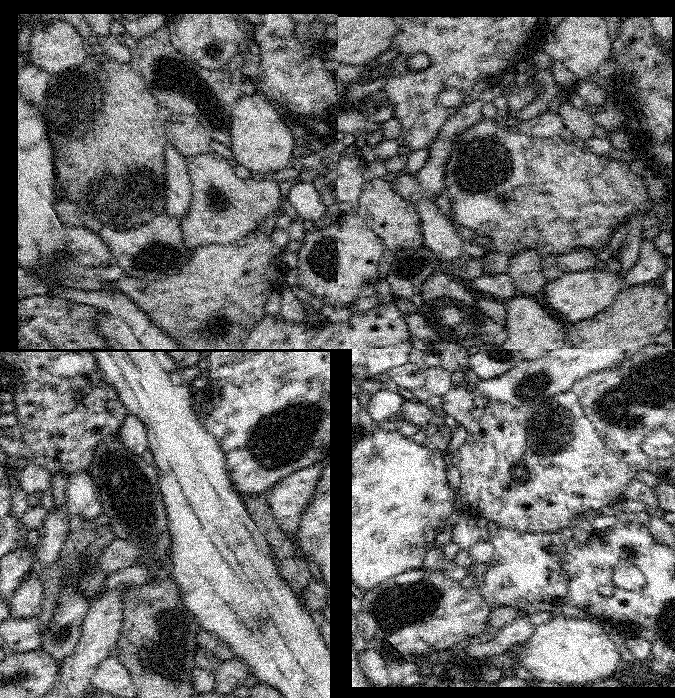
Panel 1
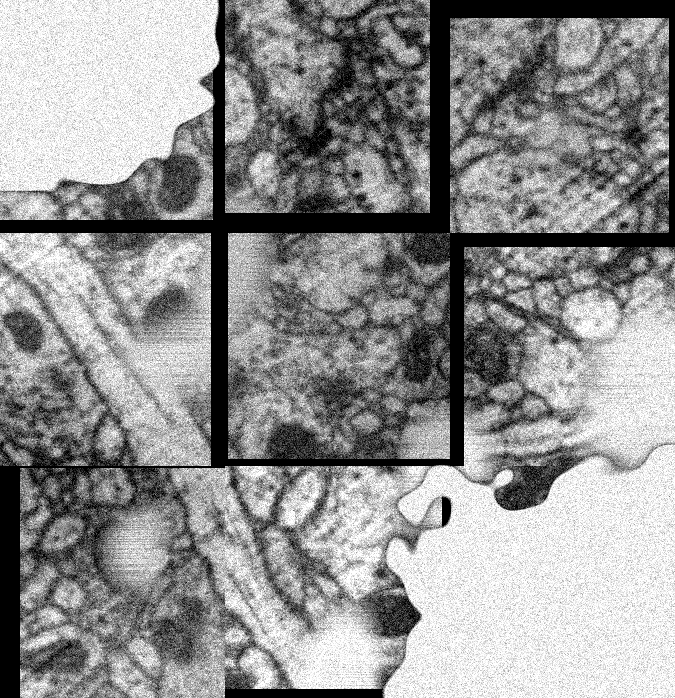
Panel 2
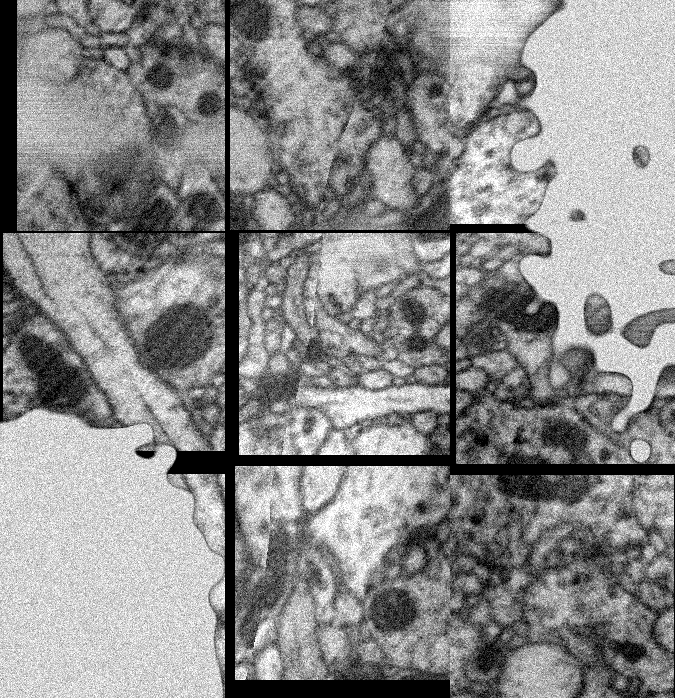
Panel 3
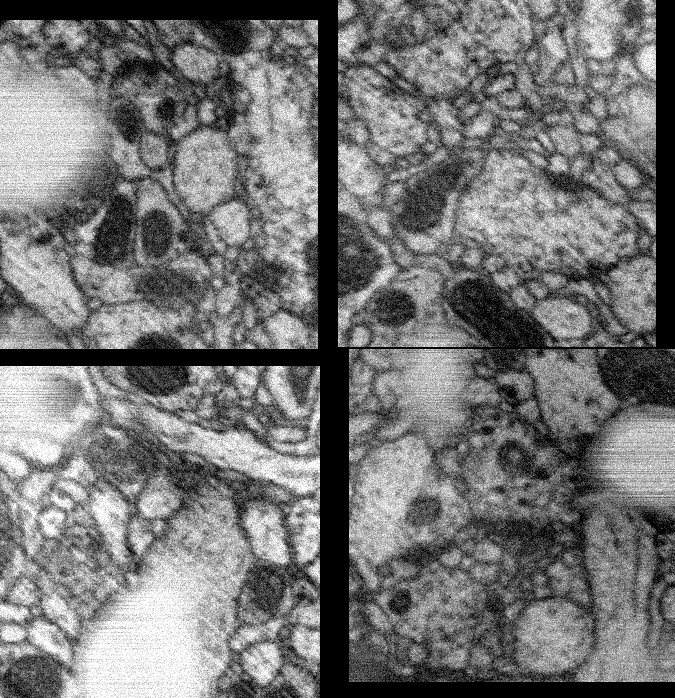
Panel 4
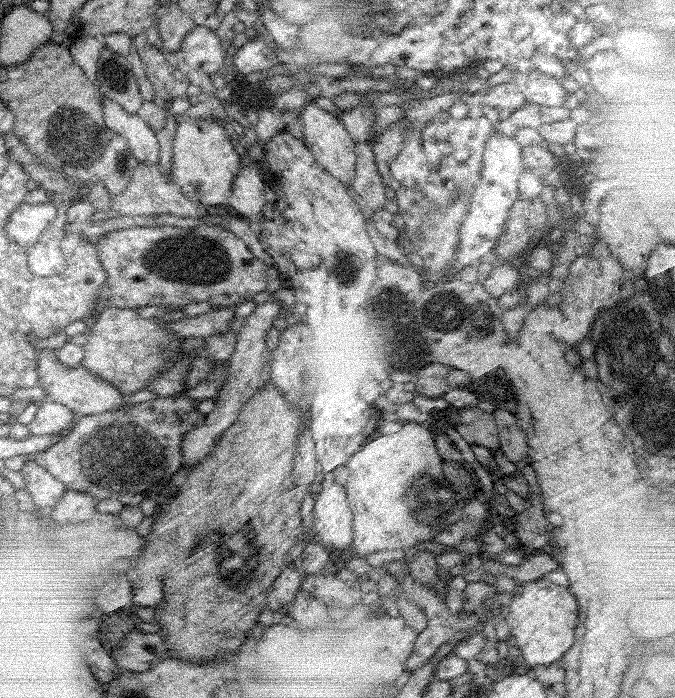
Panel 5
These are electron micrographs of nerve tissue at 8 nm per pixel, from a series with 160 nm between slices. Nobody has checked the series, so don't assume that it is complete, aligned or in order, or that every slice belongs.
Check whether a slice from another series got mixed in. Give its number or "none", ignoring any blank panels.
none

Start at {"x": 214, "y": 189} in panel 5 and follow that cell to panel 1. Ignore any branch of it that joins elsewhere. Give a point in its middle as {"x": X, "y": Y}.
{"x": 261, "y": 139}

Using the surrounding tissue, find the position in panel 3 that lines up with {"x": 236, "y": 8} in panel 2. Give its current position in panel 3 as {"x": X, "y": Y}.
{"x": 249, "y": 46}

